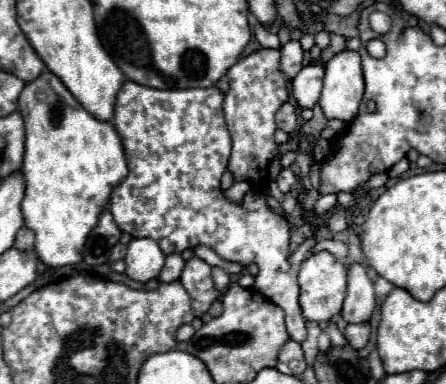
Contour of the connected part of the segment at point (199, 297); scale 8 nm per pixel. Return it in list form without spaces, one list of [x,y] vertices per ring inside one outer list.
[[[193,257],[185,263],[185,269],[181,273],[181,283],[187,289],[187,293],[191,295],[191,307],[193,307],[193,315],[201,317],[207,313],[207,309],[211,307],[211,303],[219,297],[219,291],[213,287],[211,281],[211,267],[197,259],[199,265],[193,267]]]

